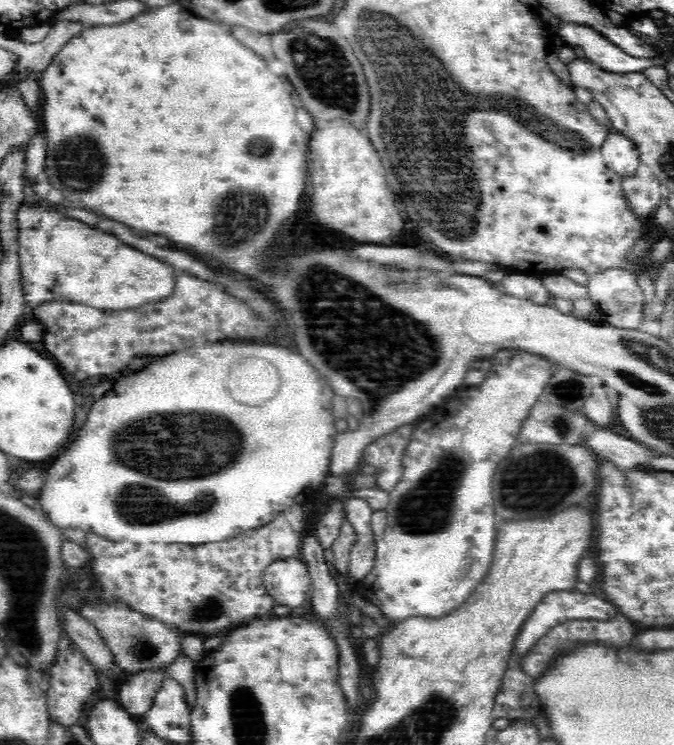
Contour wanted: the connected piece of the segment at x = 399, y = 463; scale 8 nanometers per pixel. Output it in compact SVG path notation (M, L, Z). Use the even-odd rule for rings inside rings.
M415 423L398 427L393 433L378 438L364 452L362 464L379 468L375 474L376 484L384 490L391 491L402 480L403 461L414 427Z

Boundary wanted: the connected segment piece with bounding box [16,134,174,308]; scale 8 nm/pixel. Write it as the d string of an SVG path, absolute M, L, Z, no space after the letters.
M38 134L32 138L23 160L27 195L16 216L20 242L18 264L32 268L30 278L26 276L28 268L18 268L21 306L34 308L40 302L64 298L84 302L92 308L128 308L166 296L166 292L170 292L170 284L174 282L174 274L166 264L160 264L152 256L142 256L138 250L122 244L108 232L92 228L78 218L68 218L64 214L70 206L66 200L56 206L56 200L50 200L50 196L40 196L31 191L33 183L43 179L46 156L46 138Z

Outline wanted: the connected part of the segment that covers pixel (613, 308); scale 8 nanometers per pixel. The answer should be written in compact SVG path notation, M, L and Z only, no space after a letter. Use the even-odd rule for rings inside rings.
M610 265L606 268L598 269L589 275L588 292L589 298L607 314L610 325L616 328L638 329L643 321L642 290L637 285L635 274L626 266Z

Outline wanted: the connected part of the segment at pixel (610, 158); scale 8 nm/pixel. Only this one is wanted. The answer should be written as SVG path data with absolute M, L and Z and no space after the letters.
M611 131L602 145L601 155L609 172L622 181L624 178L635 176L640 166L634 147L625 138Z

